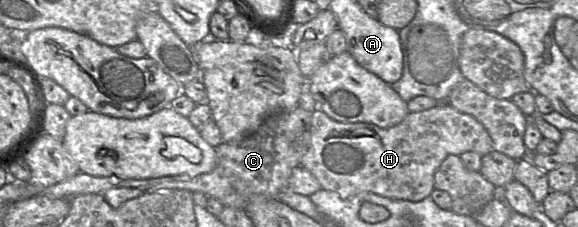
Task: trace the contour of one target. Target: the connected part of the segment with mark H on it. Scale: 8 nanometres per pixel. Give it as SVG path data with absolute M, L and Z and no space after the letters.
M448 103L419 112L410 112L399 124L381 128L373 123L342 123L320 109L312 113L311 138L301 166L309 170L321 187L337 192L342 198L361 192L373 192L384 197L418 202L429 197L434 189L434 175L449 155L475 152L484 156L492 151L493 142L485 127L473 116L456 110Z

